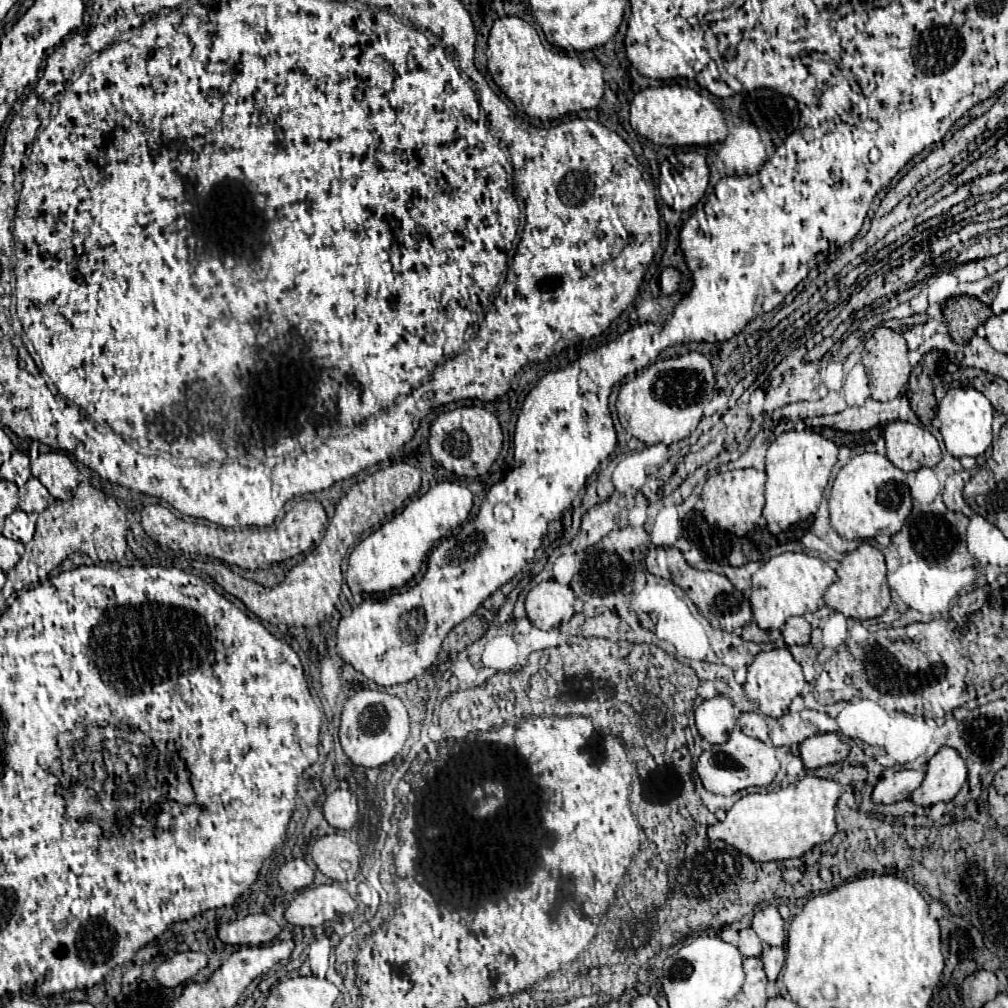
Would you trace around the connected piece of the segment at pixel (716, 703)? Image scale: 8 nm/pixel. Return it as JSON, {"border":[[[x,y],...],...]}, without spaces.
{"border":[[[715,695],[709,701],[703,701],[695,709],[695,725],[699,735],[709,743],[723,743],[727,741],[729,733],[735,727],[735,707],[731,699],[723,695]]]}

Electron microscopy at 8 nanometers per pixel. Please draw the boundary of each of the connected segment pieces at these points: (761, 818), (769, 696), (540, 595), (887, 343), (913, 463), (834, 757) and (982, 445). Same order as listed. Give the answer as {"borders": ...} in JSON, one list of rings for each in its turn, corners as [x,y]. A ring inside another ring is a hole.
{"borders":[[[[805,775],[801,781],[779,791],[753,793],[741,797],[729,811],[725,821],[709,827],[711,839],[721,839],[753,861],[777,861],[801,857],[819,843],[827,843],[835,831],[835,805],[843,787],[833,779]]],[[[773,649],[767,653],[759,653],[755,661],[747,669],[747,681],[743,685],[747,699],[763,713],[769,717],[781,717],[791,701],[803,693],[805,689],[805,677],[801,671],[801,665],[791,657],[787,649]]],[[[541,581],[535,585],[525,601],[527,617],[529,621],[543,629],[551,631],[557,629],[563,621],[569,621],[573,617],[573,603],[575,593],[569,585],[559,585],[557,581]]],[[[877,327],[875,333],[871,335],[871,339],[865,343],[863,365],[865,365],[867,377],[869,377],[871,397],[875,401],[895,399],[901,393],[901,389],[907,385],[909,373],[911,373],[911,365],[907,361],[907,343],[905,343],[905,339],[897,331],[891,331],[887,327]]],[[[893,421],[885,427],[883,439],[887,443],[887,459],[905,473],[919,467],[935,467],[941,461],[939,443],[925,427]]],[[[821,733],[805,739],[799,747],[799,753],[807,769],[817,769],[843,761],[849,755],[849,749],[849,743],[845,743],[837,733]]],[[[951,389],[938,402],[937,418],[941,421],[941,437],[945,449],[961,459],[961,457],[979,457],[991,447],[991,421],[993,421],[993,407],[983,397],[983,393],[975,389]]]]}

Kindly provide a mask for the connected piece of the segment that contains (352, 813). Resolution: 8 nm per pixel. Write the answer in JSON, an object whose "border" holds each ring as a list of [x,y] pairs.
{"border":[[[337,789],[323,803],[323,817],[335,829],[349,831],[357,821],[357,799],[349,791]]]}

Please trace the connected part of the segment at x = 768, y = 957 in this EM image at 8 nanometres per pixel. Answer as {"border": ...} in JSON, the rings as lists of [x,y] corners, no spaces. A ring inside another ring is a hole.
{"border":[[[763,945],[763,955],[761,955],[763,963],[765,963],[765,973],[767,973],[767,979],[771,983],[775,983],[779,971],[783,969],[783,963],[785,963],[785,951],[783,947],[771,947],[771,945]]]}

